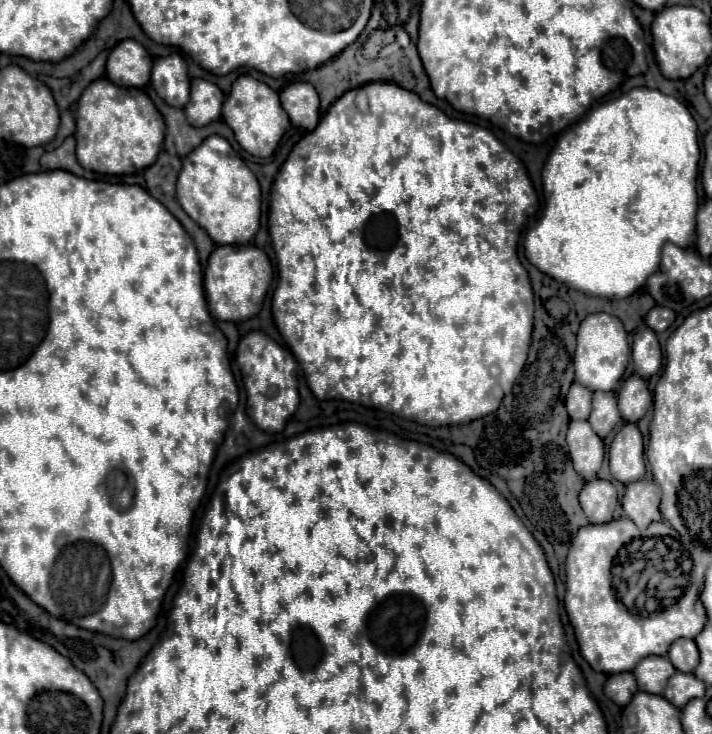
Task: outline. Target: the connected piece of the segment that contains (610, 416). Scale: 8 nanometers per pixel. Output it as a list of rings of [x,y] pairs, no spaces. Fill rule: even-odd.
[[[594,392],[592,400],[592,414],[588,418],[594,432],[598,436],[608,436],[614,426],[620,422],[620,412],[616,408],[616,394],[614,392]]]

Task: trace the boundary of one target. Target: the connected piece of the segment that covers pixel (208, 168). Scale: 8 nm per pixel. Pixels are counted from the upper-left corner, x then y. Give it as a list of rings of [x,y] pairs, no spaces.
[[[208,136],[184,160],[176,196],[186,214],[198,222],[214,244],[246,244],[260,226],[260,184],[222,136]]]

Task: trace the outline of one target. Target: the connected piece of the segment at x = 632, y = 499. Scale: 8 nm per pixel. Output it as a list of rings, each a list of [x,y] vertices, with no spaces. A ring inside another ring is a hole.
[[[636,480],[634,484],[626,484],[622,510],[638,528],[648,528],[648,524],[662,520],[658,512],[660,496],[662,492],[654,480]]]

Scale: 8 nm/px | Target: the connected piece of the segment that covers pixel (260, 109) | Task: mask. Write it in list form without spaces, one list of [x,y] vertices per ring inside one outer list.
[[[248,74],[240,76],[232,84],[232,90],[230,90],[228,98],[222,104],[222,120],[232,128],[238,144],[246,152],[250,152],[252,156],[262,156],[262,158],[266,158],[274,152],[274,148],[278,146],[282,134],[290,126],[290,118],[286,116],[286,112],[280,106],[278,92],[272,90],[262,80],[256,80]]]

